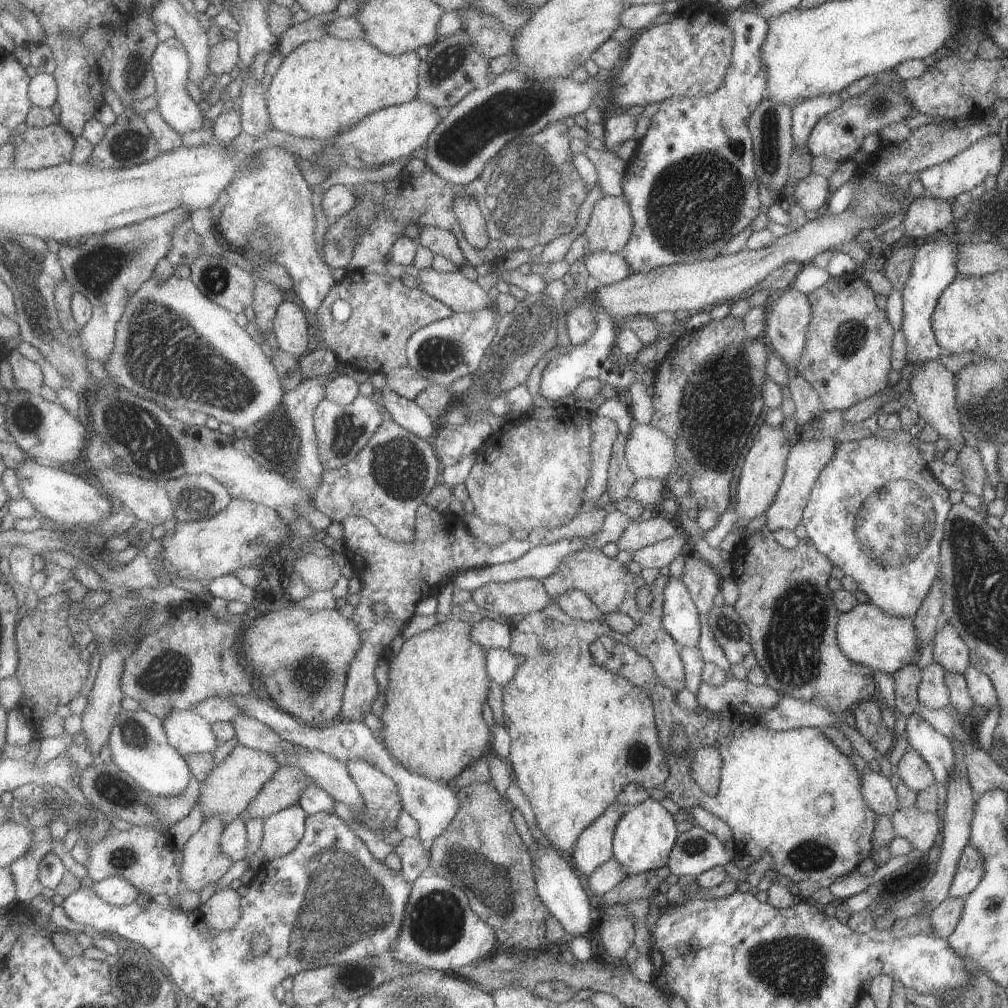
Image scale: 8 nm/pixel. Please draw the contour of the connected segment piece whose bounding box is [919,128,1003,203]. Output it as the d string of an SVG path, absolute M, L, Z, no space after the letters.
M991 128L989 136L977 139L963 152L959 152L953 158L944 160L941 164L930 166L921 171L919 180L921 180L925 194L949 203L958 194L970 191L975 188L975 185L981 184L987 176L996 176L999 168L1001 168L1001 160L1003 160L1001 156L1003 156L1003 146L1001 146L1001 141L994 129Z

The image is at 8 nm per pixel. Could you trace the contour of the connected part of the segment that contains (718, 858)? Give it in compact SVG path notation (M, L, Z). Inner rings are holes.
M695 824L677 834L667 865L671 874L697 876L713 866L726 866L731 860L725 845Z

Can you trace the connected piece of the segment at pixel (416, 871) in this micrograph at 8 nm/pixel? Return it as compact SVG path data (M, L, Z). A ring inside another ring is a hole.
M417 837L403 838L393 851L401 858L401 870L407 882L414 883L431 865L432 851L425 850L423 842Z

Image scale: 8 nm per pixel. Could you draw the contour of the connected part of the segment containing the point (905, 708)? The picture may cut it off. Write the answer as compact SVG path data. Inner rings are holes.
M916 664L905 665L892 674L894 680L895 706L903 716L907 717L918 705L917 686L921 682L921 674Z

